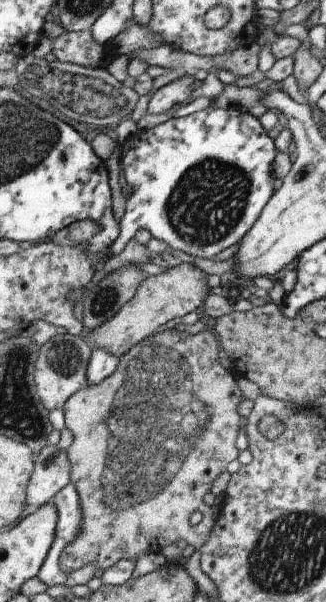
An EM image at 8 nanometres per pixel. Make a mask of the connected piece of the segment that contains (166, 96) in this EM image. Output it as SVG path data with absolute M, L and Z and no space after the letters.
M184 74L177 80L162 86L149 99L146 114L159 115L168 109L188 103L194 90L193 83L195 83L195 78Z

